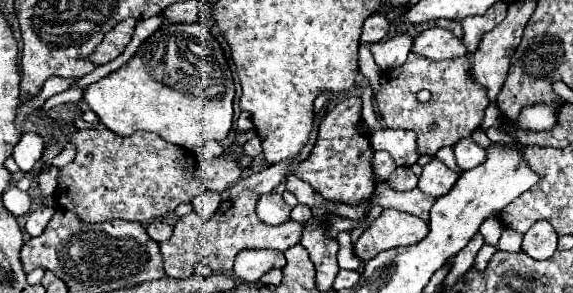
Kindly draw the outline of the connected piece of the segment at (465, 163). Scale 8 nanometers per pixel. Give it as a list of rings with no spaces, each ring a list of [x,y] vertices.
[[[461,139],[457,145],[453,145],[453,151],[455,151],[455,159],[457,159],[459,169],[477,167],[487,159],[485,149],[479,147],[477,143],[473,143],[473,139]]]

